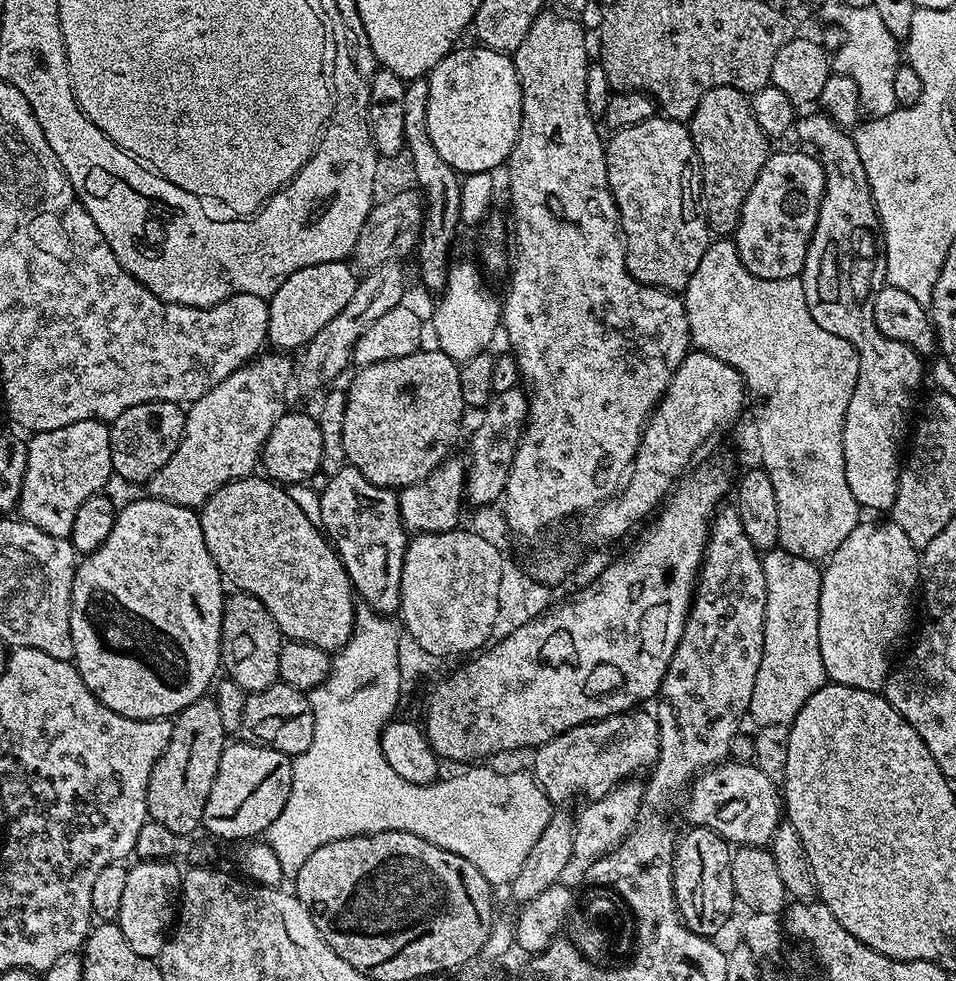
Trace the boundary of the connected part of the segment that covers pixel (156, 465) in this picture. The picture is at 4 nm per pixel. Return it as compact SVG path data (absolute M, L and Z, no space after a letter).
M165 400L142 402L118 414L118 418L111 421L108 429L113 473L124 480L140 482L147 482L151 476L158 474L158 470L162 470L162 466L170 462L174 450L178 450L182 442L185 415L185 409L181 405Z

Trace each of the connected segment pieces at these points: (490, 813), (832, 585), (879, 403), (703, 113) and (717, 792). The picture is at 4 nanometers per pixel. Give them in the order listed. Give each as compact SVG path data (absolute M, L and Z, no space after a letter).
M367 606L357 607L356 624L352 628L352 636L346 642L346 646L342 646L340 651L332 656L332 669L324 677L321 684L313 688L310 693L312 713L314 714L314 738L310 741L308 749L293 759L290 798L286 798L286 806L282 806L282 814L278 814L278 818L274 818L274 822L270 822L266 833L266 843L278 856L285 877L294 878L298 874L298 870L302 870L302 862L306 862L306 858L310 858L310 854L314 854L314 850L318 850L318 846L326 846L326 842L334 842L351 836L364 836L367 832L398 830L399 832L418 834L418 838L426 838L426 842L434 842L442 850L450 850L454 854L466 858L466 862L470 862L474 866L478 866L478 870L482 870L484 877L493 886L500 886L500 884L504 884L504 886L511 885L513 878L518 874L518 870L522 870L522 862L526 862L526 854L530 854L534 842L538 842L542 830L546 830L554 811L554 805L548 799L547 794L541 790L535 775L528 770L525 770L525 772L495 772L492 768L469 767L464 770L469 770L469 772L464 772L461 776L452 776L449 780L444 780L445 778L437 779L435 784L406 782L406 778L394 774L390 762L386 762L386 754L382 754L380 735L385 724L397 715L396 703L400 700L400 686L402 687L398 664L398 642L401 631L401 625L395 619L382 616L379 612Z
M891 519L872 520L857 524L854 530L850 530L850 534L846 534L846 542L842 542L842 546L838 546L838 550L834 550L831 556L827 557L826 563L822 568L820 578L820 605L818 606L818 650L822 650L822 666L826 670L828 680L834 684L842 686L850 686L858 690L866 690L867 692L880 692L884 687L884 683L888 681L888 673L894 667L894 659L892 660L892 651L896 648L896 643L904 636L904 631L908 628L908 615L912 612L912 595L917 595L918 585L920 583L920 558L921 553L914 546L914 542L910 542L910 538L906 538L906 534L902 530L902 526L893 524Z
M823 114L799 117L794 125L794 134L809 146L824 170L824 196L819 207L818 222L815 224L811 244L807 248L800 279L806 294L810 316L822 330L843 338L854 346L859 356L858 380L851 394L843 424L843 458L846 460L846 482L850 492L863 509L889 511L897 494L897 482L902 467L900 442L910 428L914 394L922 380L923 359L912 347L886 338L874 322L873 302L880 288L885 285L885 260L880 243L879 220L873 204L866 170L858 155L852 136Z
M715 88L707 92L694 110L690 121L690 131L696 147L696 156L700 160L704 217L708 219L709 229L717 237L731 237L740 221L742 206L746 202L746 194L750 194L750 186L754 186L762 166L768 161L770 155L769 137L764 135L762 126L758 126L758 122L754 122L749 97L745 93L739 92L737 88Z
M721 762L713 767L704 769L695 780L692 781L690 787L687 789L686 797L688 796L688 805L684 808L684 816L689 821L689 825L698 828L709 828L714 830L721 838L728 841L732 846L768 846L771 845L772 835L774 830L780 825L782 819L782 796L778 791L777 785L770 782L770 778L766 778L766 774L762 774L762 770L758 770L755 763L735 763L735 762Z

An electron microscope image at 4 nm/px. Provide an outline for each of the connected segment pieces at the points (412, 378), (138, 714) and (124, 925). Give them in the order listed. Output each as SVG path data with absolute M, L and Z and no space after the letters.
M421 350L410 354L406 358L394 358L390 361L374 362L373 365L361 367L356 373L357 376L346 385L348 397L346 398L346 422L342 426L342 447L346 450L346 461L351 467L357 468L362 474L362 478L366 478L370 482L374 482L374 486L382 486L399 490L408 488L412 484L422 482L429 476L435 468L443 464L445 460L453 455L452 447L456 444L456 439L460 436L460 419L466 413L466 405L462 398L462 385L458 383L460 377L460 364L455 360L451 360L444 352L439 350Z
M141 495L141 500L132 500L128 505L121 507L116 514L114 522L114 530L110 530L110 534L106 537L106 542L102 542L102 546L98 546L98 550L87 553L76 565L76 577L72 583L72 605L70 606L70 634L74 638L74 663L78 674L82 678L82 682L86 682L88 689L98 698L98 702L102 702L110 710L114 710L118 714L122 714L126 718L134 718L135 720L163 720L165 718L175 717L186 706L190 706L201 696L205 695L213 687L214 681L217 679L216 671L221 671L220 661L220 627L222 626L223 608L226 599L225 581L222 579L220 571L216 568L214 558L210 554L210 550L206 550L206 542L202 534L202 526L200 525L200 517L195 511L186 506L178 506L174 502L166 502L160 500L157 496Z
M146 860L129 867L116 922L124 933L126 942L143 957L159 957L173 927L183 884L183 873L175 864L173 861Z

